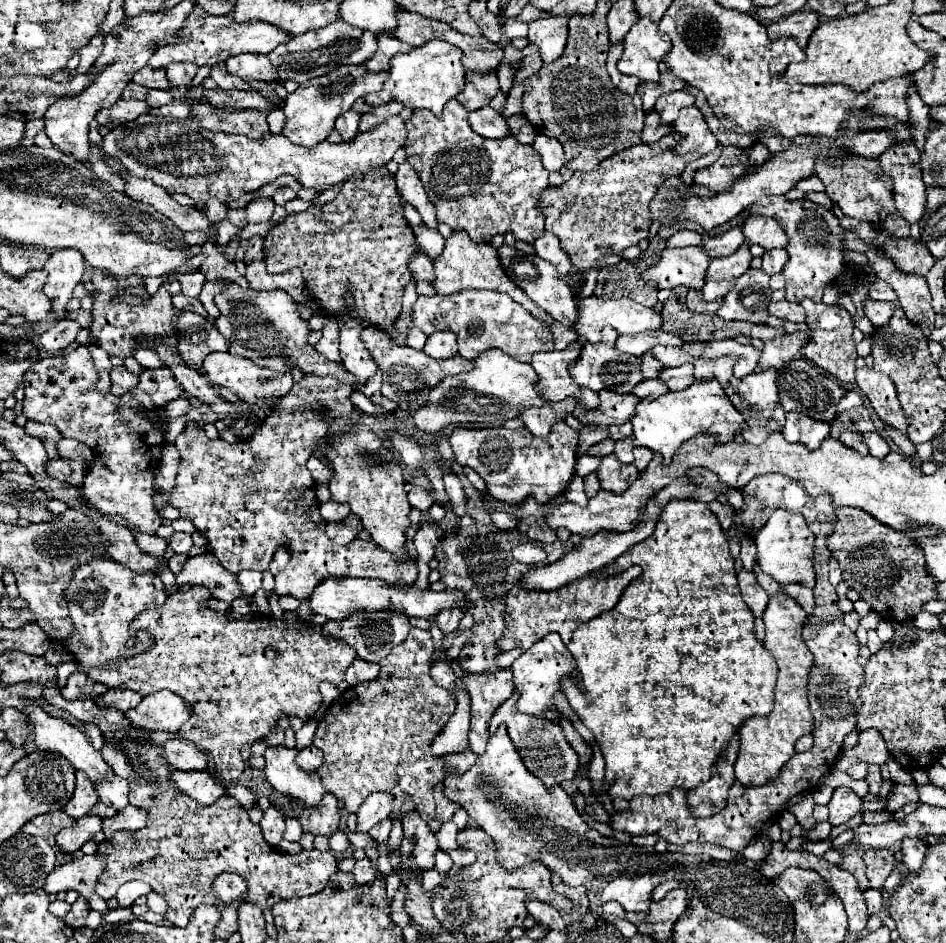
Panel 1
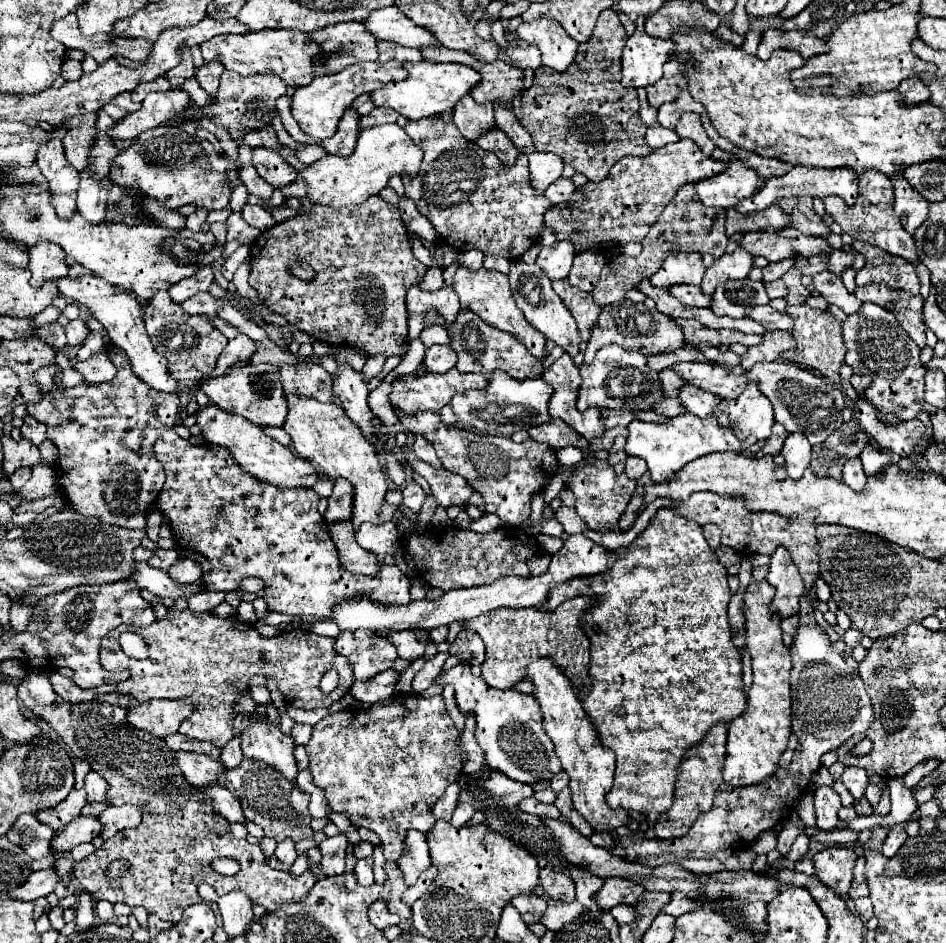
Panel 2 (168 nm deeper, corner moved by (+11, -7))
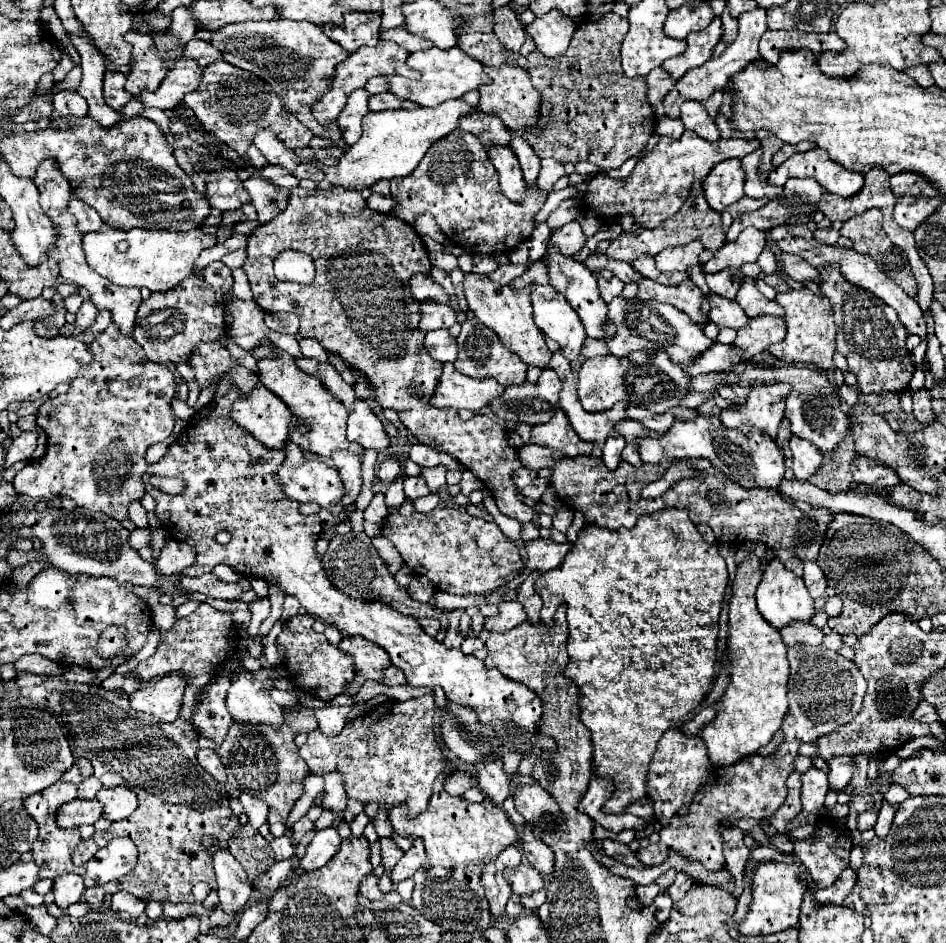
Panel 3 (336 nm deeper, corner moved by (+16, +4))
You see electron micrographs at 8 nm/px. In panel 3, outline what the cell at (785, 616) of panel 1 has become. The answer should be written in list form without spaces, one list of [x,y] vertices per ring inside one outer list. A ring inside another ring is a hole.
[[[752,555],[738,565],[736,579],[732,583],[732,599],[728,613],[728,645],[732,659],[728,671],[732,681],[726,687],[724,697],[716,705],[716,719],[700,731],[700,737],[704,737],[708,749],[708,757],[718,767],[736,765],[738,761],[754,755],[762,745],[768,745],[772,735],[780,729],[784,711],[788,709],[788,647],[784,645],[780,631],[768,621],[764,621],[754,601],[754,591],[762,577],[764,573],[760,569],[760,559]]]

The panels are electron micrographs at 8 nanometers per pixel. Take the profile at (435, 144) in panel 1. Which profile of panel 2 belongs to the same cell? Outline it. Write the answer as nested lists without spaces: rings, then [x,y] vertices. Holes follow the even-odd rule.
[[[439,118],[407,122],[405,132],[425,150],[419,176],[403,178],[405,196],[415,202],[445,244],[459,252],[481,250],[485,256],[519,260],[539,240],[545,226],[543,212],[551,208],[551,202],[531,186],[527,156],[521,154],[517,164],[507,168],[495,154],[465,140],[453,122]]]

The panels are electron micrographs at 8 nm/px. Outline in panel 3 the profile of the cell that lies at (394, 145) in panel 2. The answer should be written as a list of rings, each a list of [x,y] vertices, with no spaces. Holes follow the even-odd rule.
[[[452,99],[444,101],[438,107],[418,107],[414,111],[404,111],[404,109],[394,109],[394,111],[378,111],[378,113],[368,113],[362,119],[362,137],[340,157],[336,165],[324,165],[318,159],[310,159],[310,165],[322,169],[324,181],[330,185],[340,185],[344,189],[352,191],[362,191],[372,187],[380,179],[394,179],[394,177],[406,177],[410,175],[428,147],[438,141],[440,137],[448,135],[458,127],[458,119],[462,115],[468,115],[476,107]]]

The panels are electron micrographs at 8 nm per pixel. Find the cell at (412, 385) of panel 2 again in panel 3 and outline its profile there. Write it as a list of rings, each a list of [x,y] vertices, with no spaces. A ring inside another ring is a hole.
[[[444,363],[442,375],[438,379],[436,391],[430,397],[434,407],[452,407],[452,409],[470,409],[476,413],[484,413],[488,409],[488,401],[502,393],[502,385],[492,377],[474,379],[456,371],[452,363]]]

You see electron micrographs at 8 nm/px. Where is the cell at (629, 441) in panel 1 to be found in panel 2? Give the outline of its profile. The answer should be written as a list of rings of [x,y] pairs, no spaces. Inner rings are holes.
[[[617,440],[617,442],[613,444],[613,448],[609,450],[609,458],[607,458],[607,462],[609,462],[615,470],[623,472],[623,468],[625,468],[625,460],[627,460],[627,452],[625,452],[623,444]]]

